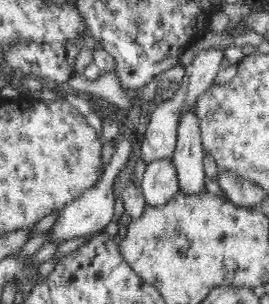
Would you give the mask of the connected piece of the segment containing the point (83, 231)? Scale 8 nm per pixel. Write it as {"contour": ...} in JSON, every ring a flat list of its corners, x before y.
{"contour":[[121,140,115,147,114,153,105,167,103,174,97,179,97,182,82,192,75,200,67,203,60,211,59,218,54,226,49,230,47,242,61,244,63,241,74,239,75,237,95,234,104,230,113,220,113,208,115,208,115,194,113,194,113,181,121,168,129,159,132,150,130,140]]}

